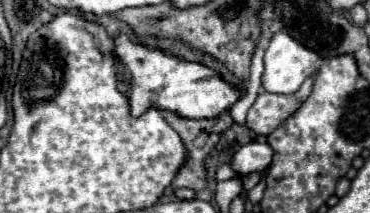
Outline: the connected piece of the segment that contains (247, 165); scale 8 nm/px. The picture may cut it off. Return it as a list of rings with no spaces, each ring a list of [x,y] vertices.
[[[251,140],[249,144],[241,146],[233,158],[231,158],[231,168],[237,172],[237,176],[247,176],[253,172],[261,172],[271,164],[273,150],[265,142]]]

